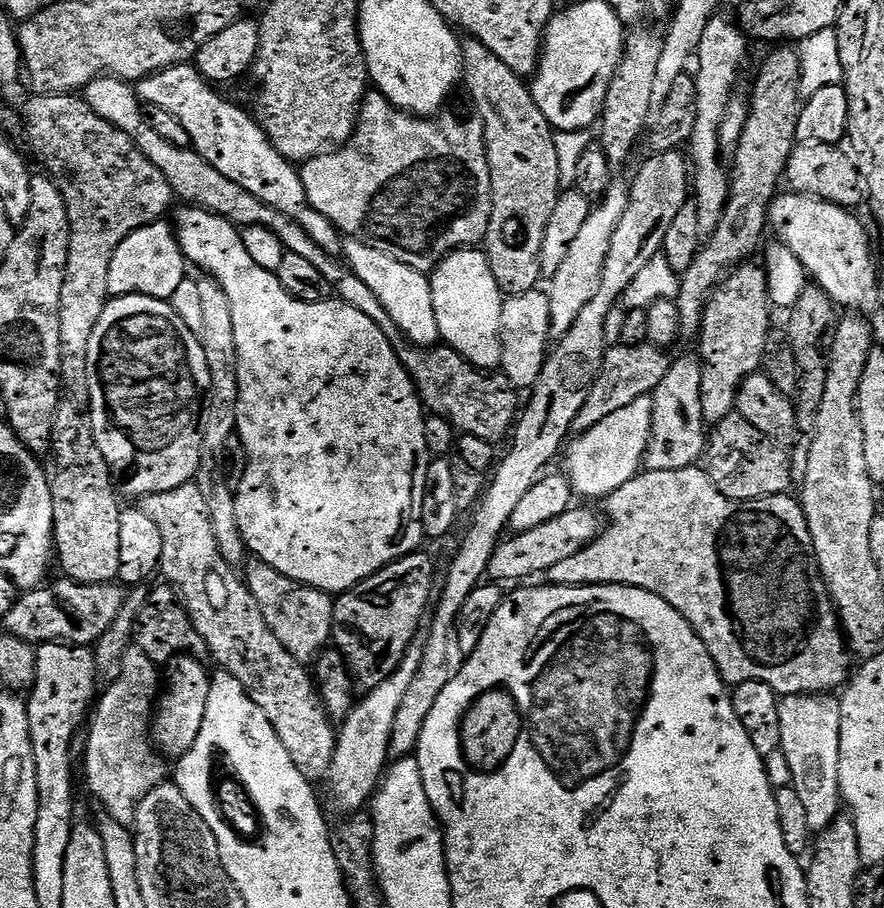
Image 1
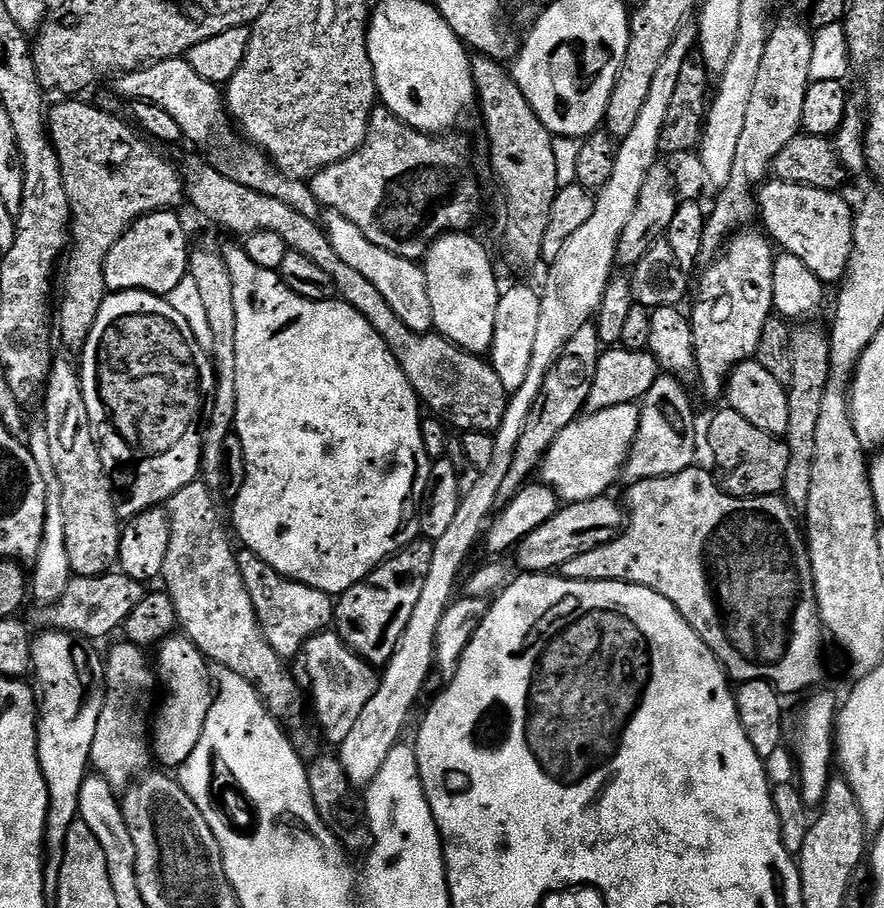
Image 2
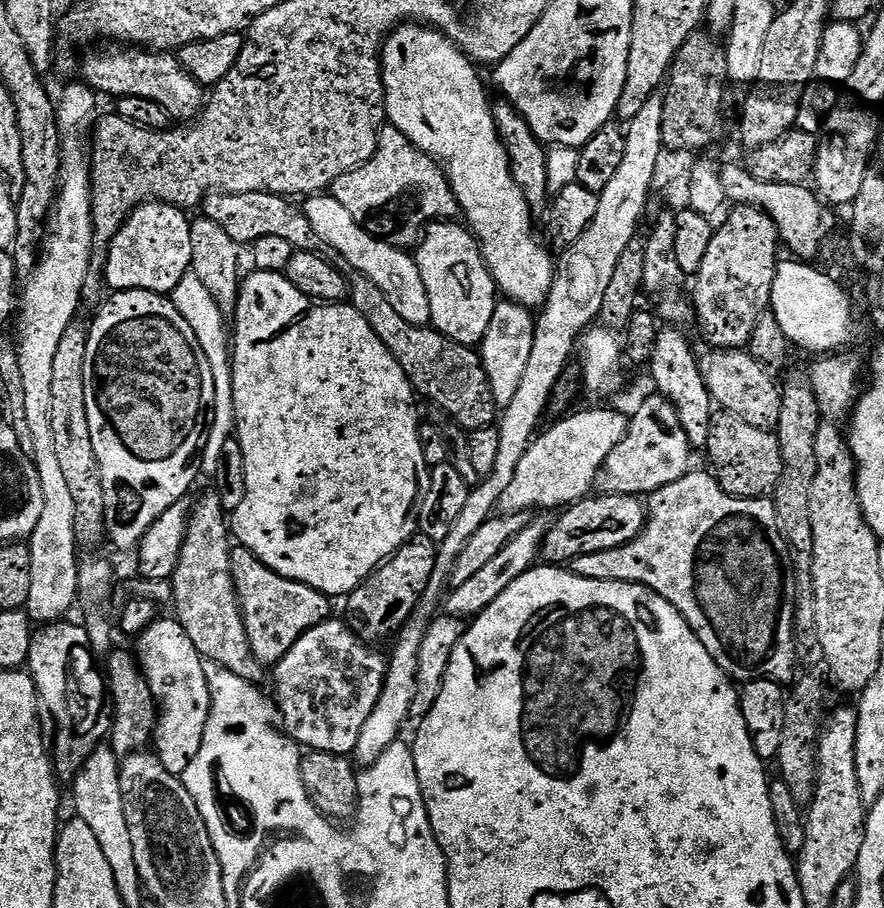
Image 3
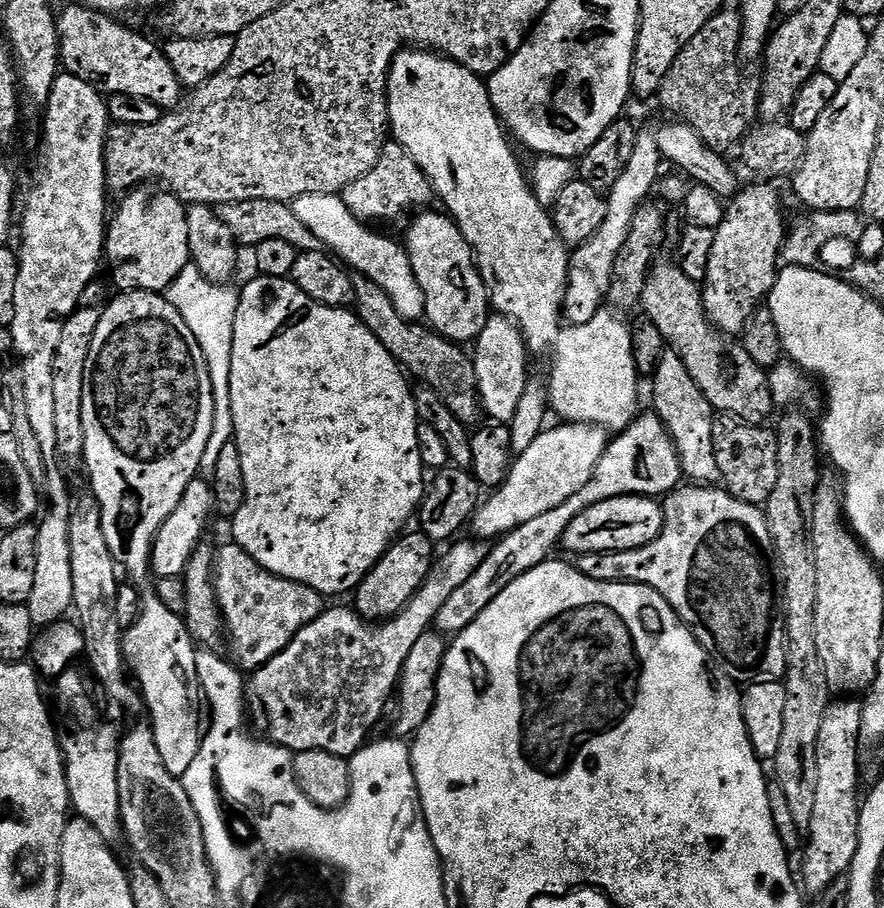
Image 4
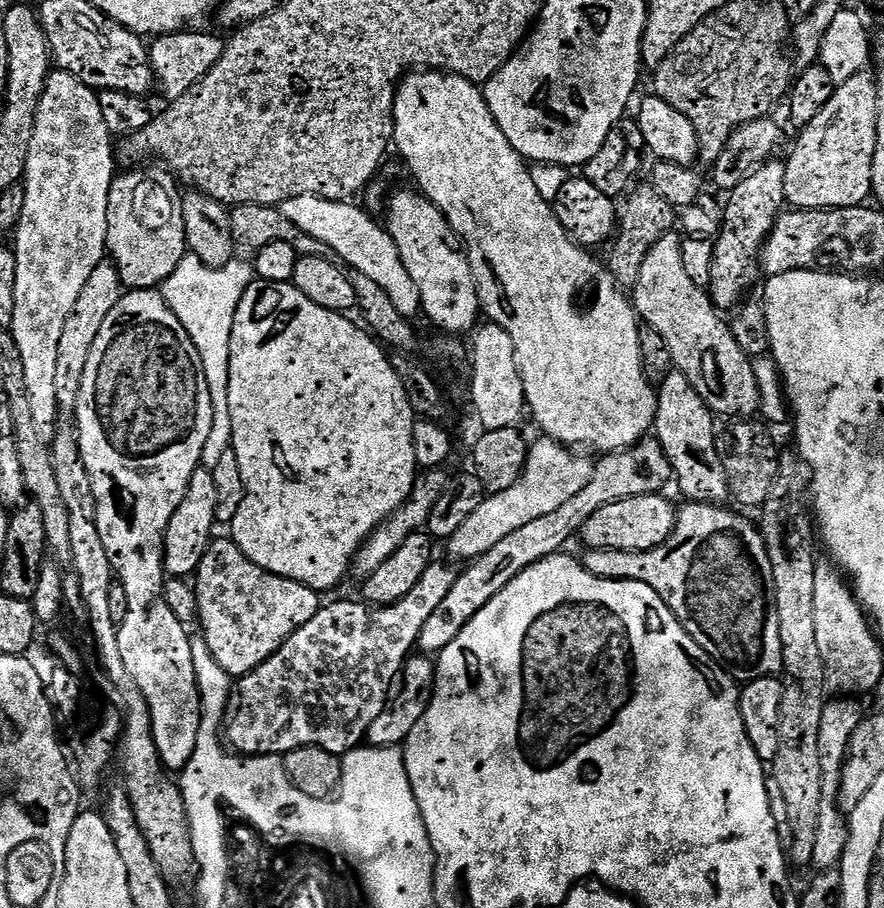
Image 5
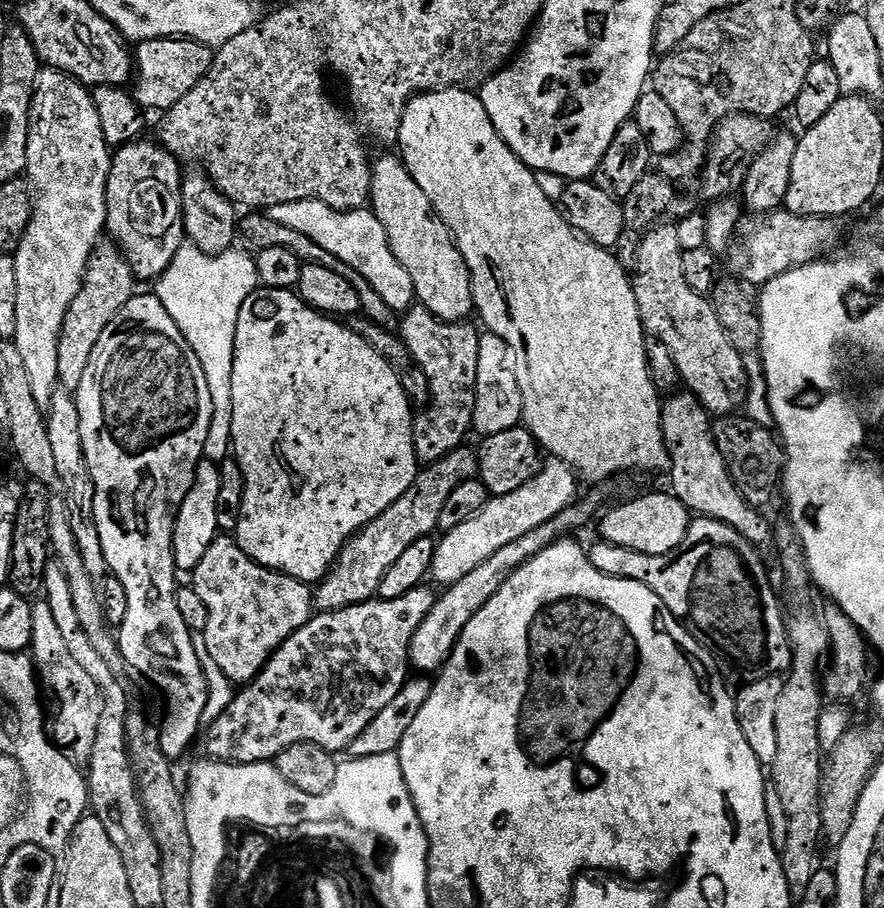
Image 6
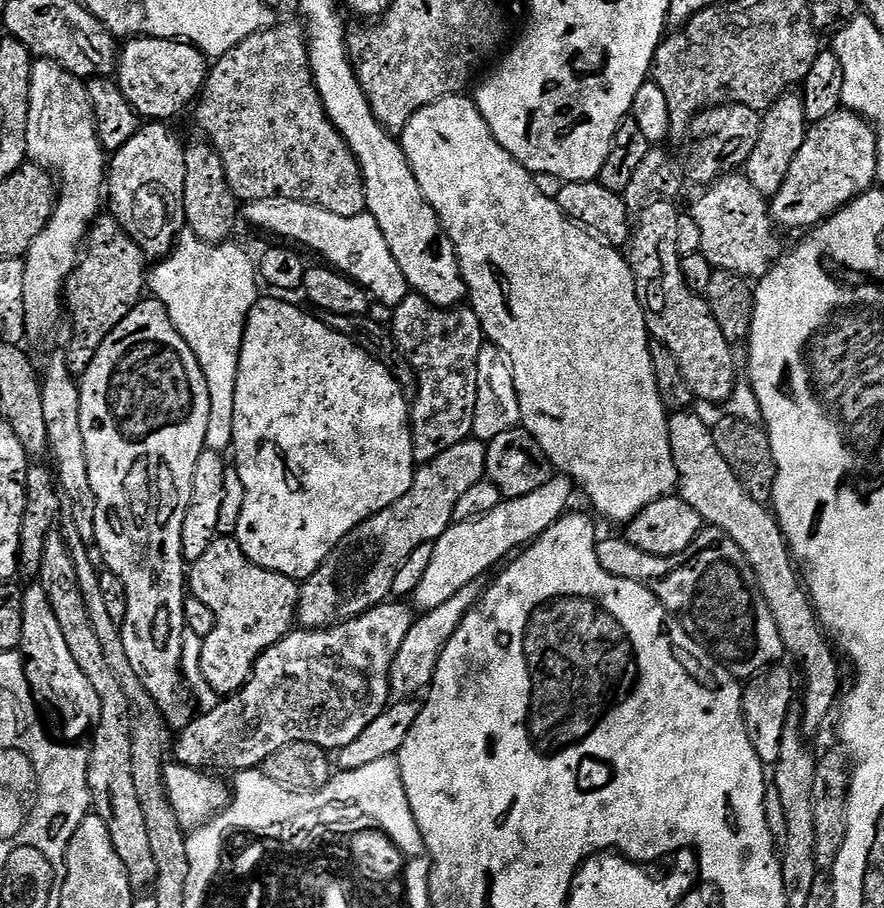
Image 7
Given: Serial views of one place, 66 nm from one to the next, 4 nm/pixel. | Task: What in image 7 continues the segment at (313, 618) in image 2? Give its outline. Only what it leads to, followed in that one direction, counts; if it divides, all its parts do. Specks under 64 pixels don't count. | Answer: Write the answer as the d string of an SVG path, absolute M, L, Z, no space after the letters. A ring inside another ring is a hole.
M217 535L216 540L210 542L210 547L206 554L202 554L202 558L191 561L186 572L186 584L190 595L198 598L198 602L203 602L205 606L210 606L210 614L214 614L214 630L203 637L199 679L205 680L217 692L217 697L230 696L233 692L238 692L250 678L260 655L293 631L300 607L300 584L286 574L278 574L250 562L237 540L222 535Z

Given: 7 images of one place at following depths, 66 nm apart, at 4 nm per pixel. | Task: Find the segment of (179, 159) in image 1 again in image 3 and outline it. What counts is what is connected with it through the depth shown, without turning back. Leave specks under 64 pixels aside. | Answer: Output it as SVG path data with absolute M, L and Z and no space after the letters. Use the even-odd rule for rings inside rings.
M214 192L204 198L202 205L203 219L218 222L230 238L241 246L250 246L258 238L283 238L297 252L320 252L325 247L322 238L310 226L303 207L296 208L286 196L276 196L272 192L251 192L250 194L230 194ZM325 247L322 255L346 278L352 307L362 314L362 318L366 318L366 322L370 322L374 334L382 338L382 346L394 354L398 366L402 366L413 389L423 399L425 396L430 403L437 404L447 419L465 430L490 428L497 423L498 405L488 385L480 353L475 347L454 342L431 326L419 328L406 322L406 318L402 318L402 314L390 306L390 298L378 290L378 285L370 282L366 274L354 270L354 266L350 266L350 262L346 262L338 250Z

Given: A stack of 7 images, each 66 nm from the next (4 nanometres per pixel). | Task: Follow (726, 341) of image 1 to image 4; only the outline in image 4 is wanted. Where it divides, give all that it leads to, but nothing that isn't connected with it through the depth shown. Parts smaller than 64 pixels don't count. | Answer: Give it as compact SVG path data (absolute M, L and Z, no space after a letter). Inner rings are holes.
M752 182L741 187L727 201L724 221L716 225L714 247L702 282L704 313L719 332L733 338L744 331L750 314L772 291L778 275L778 257L784 247L786 220L780 213L780 196L768 182Z

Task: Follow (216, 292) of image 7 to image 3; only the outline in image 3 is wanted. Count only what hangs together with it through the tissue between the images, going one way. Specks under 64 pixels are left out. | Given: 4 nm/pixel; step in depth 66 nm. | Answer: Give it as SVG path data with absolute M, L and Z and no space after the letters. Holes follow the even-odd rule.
M191 274L182 278L178 286L170 293L172 305L186 318L190 330L194 330L194 338L198 338L198 346L202 346L202 354L206 354L206 362L210 362L210 374L214 374L214 408L209 423L209 430L205 437L205 445L201 451L198 464L201 475L208 480L214 477L218 470L219 455L222 454L223 443L233 437L236 429L236 415L234 414L234 394L232 393L232 356L230 353L230 328L226 325L226 317L210 298L210 290L198 282L198 278Z

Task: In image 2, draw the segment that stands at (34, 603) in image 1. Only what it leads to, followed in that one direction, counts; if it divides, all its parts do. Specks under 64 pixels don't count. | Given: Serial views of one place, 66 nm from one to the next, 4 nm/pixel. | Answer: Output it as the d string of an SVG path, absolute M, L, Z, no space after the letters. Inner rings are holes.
M109 570L103 576L73 575L62 598L35 609L36 620L44 630L69 632L77 638L85 636L88 640L100 640L111 632L119 633L123 629L134 606L142 602L145 594L145 585L119 570Z

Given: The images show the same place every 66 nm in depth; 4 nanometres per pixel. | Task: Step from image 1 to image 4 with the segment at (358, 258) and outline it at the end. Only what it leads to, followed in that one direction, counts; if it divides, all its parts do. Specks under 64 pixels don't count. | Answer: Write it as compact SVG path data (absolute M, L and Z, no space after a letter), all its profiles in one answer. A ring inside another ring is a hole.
M302 194L297 200L291 201L291 205L294 214L298 214L298 218L314 233L314 238L318 238L321 245L329 253L339 257L349 269L366 274L366 278L378 282L378 286L382 286L382 290L386 290L386 294L394 302L394 310L398 310L398 314L402 314L402 318L417 322L425 319L426 298L422 294L422 286L418 286L418 278L414 278L414 270L410 266L407 251L401 245L399 248L394 241L387 240L384 236L379 236L376 233L379 231L361 224L358 218L354 218L354 214L350 214L350 210L346 206L343 195Z

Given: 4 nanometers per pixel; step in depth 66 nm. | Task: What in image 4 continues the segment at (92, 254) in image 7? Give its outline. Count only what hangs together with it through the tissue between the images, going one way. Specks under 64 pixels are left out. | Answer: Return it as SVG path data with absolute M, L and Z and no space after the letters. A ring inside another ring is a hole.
M100 282L86 286L80 305L72 311L62 326L62 338L54 354L54 411L56 412L58 453L68 460L79 461L84 454L86 434L82 430L82 394L86 386L86 358L90 358L90 346L94 342L94 330L106 307L106 295Z

